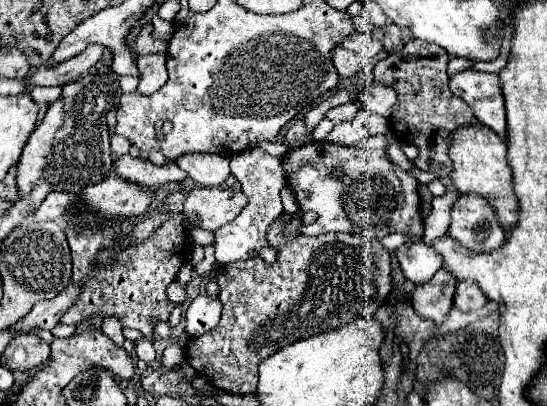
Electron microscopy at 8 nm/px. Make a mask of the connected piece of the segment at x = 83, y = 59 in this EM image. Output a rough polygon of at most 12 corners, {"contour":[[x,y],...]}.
{"contour":[[102,44],[62,64],[38,68],[34,86],[64,86],[100,60]]}

